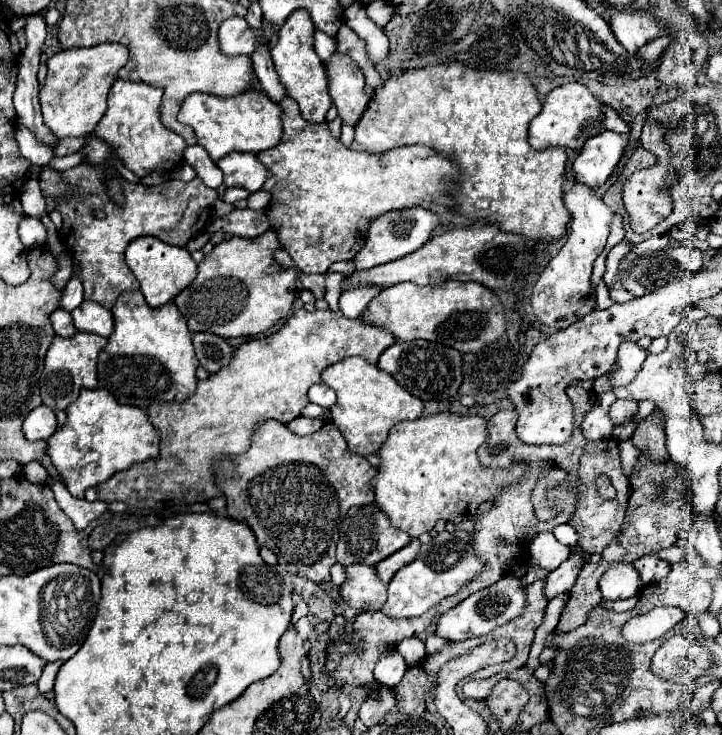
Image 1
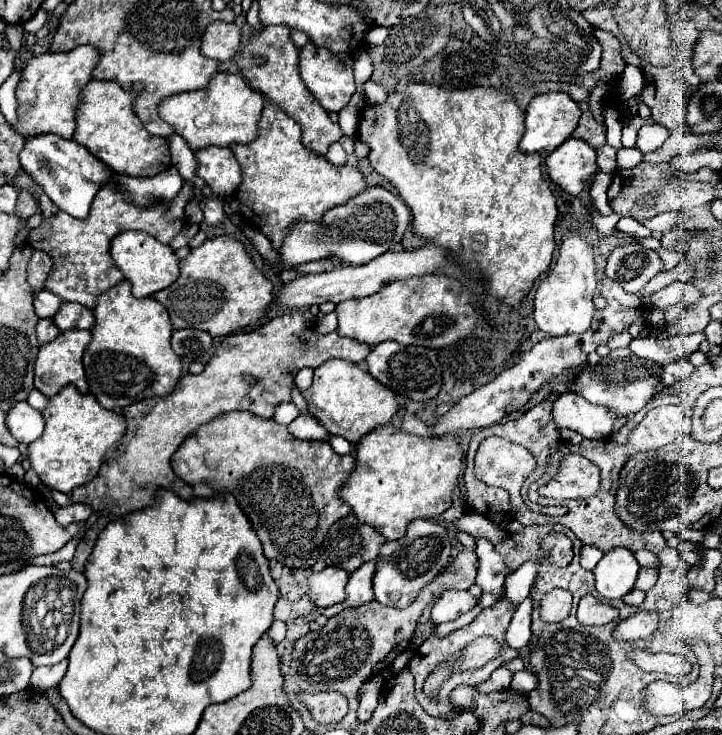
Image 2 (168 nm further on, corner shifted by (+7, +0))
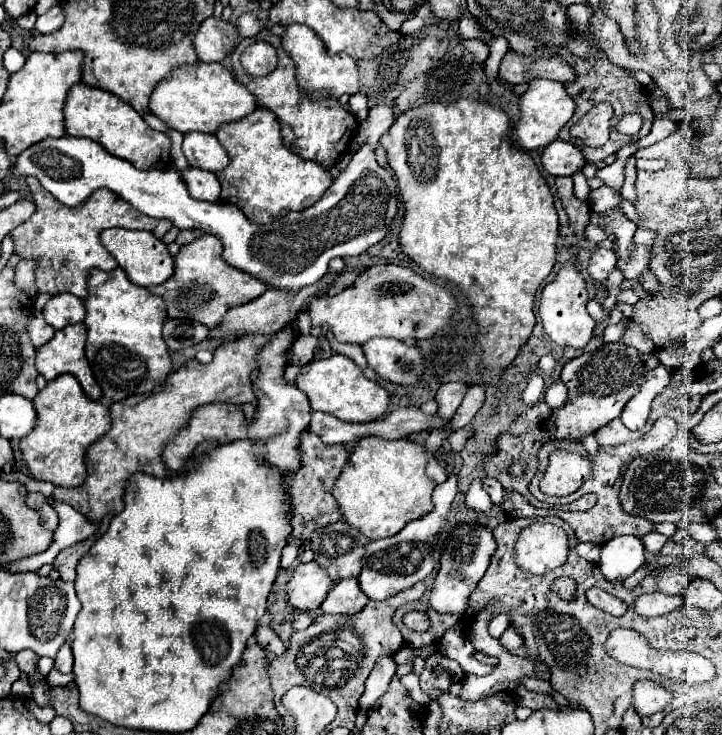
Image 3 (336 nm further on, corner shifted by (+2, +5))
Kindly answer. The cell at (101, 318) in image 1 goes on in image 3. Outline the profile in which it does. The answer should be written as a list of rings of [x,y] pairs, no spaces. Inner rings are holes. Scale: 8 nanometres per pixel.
[[[57,294],[45,304],[43,316],[55,330],[61,330],[69,324],[83,322],[87,316],[87,310],[81,298],[75,298],[73,294]]]

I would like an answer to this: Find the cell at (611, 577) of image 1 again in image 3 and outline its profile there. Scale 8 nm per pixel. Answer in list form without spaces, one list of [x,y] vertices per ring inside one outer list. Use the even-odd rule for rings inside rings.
[[[617,536],[601,548],[599,568],[607,582],[623,582],[645,564],[643,542],[635,536]]]

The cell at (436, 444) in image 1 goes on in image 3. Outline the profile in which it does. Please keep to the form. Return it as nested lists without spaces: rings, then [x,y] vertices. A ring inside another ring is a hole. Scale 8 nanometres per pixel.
[[[379,436],[361,438],[347,466],[343,468],[333,496],[337,498],[345,522],[363,530],[371,540],[395,536],[403,526],[433,510],[433,488],[437,486],[427,474],[427,448],[415,440],[385,440]]]

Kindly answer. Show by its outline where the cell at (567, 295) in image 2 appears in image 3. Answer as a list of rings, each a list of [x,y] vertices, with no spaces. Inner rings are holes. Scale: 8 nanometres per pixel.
[[[567,262],[561,266],[557,272],[555,280],[549,282],[543,292],[541,292],[541,302],[539,302],[539,316],[543,322],[545,332],[549,338],[559,344],[561,348],[571,346],[571,348],[585,348],[585,344],[593,338],[593,328],[595,320],[587,312],[587,282],[585,276],[581,274],[581,266],[577,262]]]

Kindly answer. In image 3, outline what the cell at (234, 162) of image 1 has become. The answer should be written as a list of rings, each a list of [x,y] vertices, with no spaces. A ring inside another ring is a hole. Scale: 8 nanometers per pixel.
[[[187,134],[183,138],[183,154],[191,168],[223,172],[229,164],[229,154],[211,134]]]

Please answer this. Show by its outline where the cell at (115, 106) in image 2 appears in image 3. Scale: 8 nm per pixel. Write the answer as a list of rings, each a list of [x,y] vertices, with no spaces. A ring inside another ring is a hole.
[[[79,82],[69,90],[65,102],[65,130],[69,136],[85,136],[99,142],[109,154],[129,160],[139,170],[167,168],[171,164],[169,136],[151,130],[143,116],[139,116],[127,102],[103,88]]]

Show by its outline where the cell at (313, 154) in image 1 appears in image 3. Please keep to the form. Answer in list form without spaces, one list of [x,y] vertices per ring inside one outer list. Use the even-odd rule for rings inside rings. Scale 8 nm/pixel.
[[[257,108],[247,118],[221,126],[215,136],[223,142],[225,150],[229,150],[231,158],[229,168],[223,170],[223,174],[217,174],[223,186],[221,200],[239,206],[253,224],[263,226],[277,220],[283,212],[313,206],[319,198],[323,198],[335,180],[319,162],[303,160],[293,150],[283,146],[285,142],[279,118],[267,108]]]

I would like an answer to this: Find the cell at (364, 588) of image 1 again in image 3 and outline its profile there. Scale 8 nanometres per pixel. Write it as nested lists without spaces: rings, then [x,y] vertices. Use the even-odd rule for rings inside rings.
[[[317,562],[299,564],[287,584],[289,602],[299,610],[317,610],[333,586],[335,580]]]

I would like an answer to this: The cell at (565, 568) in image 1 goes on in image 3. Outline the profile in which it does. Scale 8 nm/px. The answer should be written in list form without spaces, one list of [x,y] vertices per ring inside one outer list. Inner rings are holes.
[[[509,626],[509,628],[503,632],[503,636],[499,638],[499,642],[501,642],[507,650],[515,650],[515,648],[523,646],[523,638],[521,638],[521,634],[519,634],[513,626]]]

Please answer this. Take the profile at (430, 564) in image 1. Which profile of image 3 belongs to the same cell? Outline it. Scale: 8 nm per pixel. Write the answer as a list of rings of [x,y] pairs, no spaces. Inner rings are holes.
[[[450,475],[447,481],[437,485],[433,491],[432,500],[435,504],[433,512],[429,512],[427,516],[423,516],[419,520],[411,520],[399,534],[395,534],[391,538],[369,542],[367,558],[365,558],[363,570],[359,574],[359,586],[371,600],[387,600],[387,598],[411,588],[419,580],[425,580],[433,572],[433,568],[437,566],[437,562],[445,550],[447,536],[441,532],[445,530],[449,506],[457,493],[457,477]]]

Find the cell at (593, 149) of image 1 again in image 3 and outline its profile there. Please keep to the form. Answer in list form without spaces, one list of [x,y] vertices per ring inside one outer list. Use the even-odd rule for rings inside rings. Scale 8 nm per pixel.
[[[555,140],[543,150],[541,164],[551,176],[573,176],[581,172],[587,162],[583,152],[575,144]]]

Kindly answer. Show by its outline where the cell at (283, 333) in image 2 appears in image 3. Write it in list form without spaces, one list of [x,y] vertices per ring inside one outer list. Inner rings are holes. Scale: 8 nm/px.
[[[247,334],[235,340],[225,340],[213,354],[209,364],[197,360],[187,360],[177,372],[169,374],[163,388],[153,390],[145,396],[131,396],[123,402],[111,404],[113,426],[109,434],[95,442],[87,450],[87,470],[89,476],[79,488],[55,488],[53,498],[63,500],[81,514],[89,516],[93,522],[101,522],[105,514],[119,514],[123,510],[125,486],[131,474],[147,472],[159,478],[169,478],[169,470],[161,460],[161,452],[167,442],[189,424],[191,414],[209,402],[229,402],[229,404],[257,404],[253,386],[249,380],[251,370],[259,368],[257,354],[263,346],[273,340],[275,334]]]

